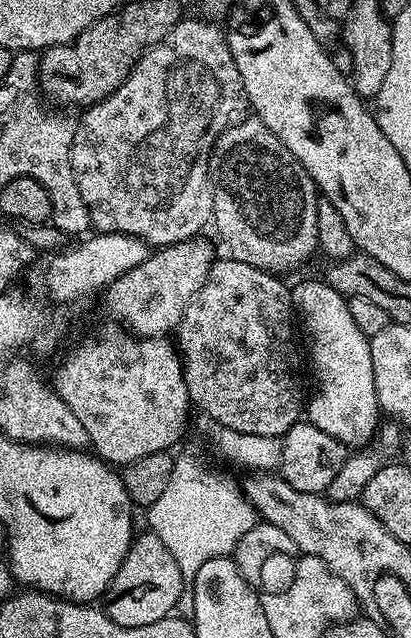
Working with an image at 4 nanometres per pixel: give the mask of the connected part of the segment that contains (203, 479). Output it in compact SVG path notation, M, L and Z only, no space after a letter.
M181 455L175 457L175 466L173 467L173 476L169 479L169 484L165 486L165 491L161 495L161 499L157 499L157 503L153 503L146 510L147 521L149 524L150 532L157 535L157 539L161 539L161 543L165 543L165 547L169 547L169 551L173 555L173 559L177 559L177 567L181 567L181 575L183 576L183 590L179 596L179 604L177 606L178 612L183 615L191 615L195 612L195 580L197 579L197 571L201 571L201 566L205 563L209 563L209 559L217 559L218 557L231 557L235 552L237 543L241 539L241 535L245 535L245 531L252 529L257 523L257 514L255 509L247 501L247 498L243 495L240 482L237 480L230 481L223 473L210 473L209 470L203 469L203 465L195 457L181 457Z

